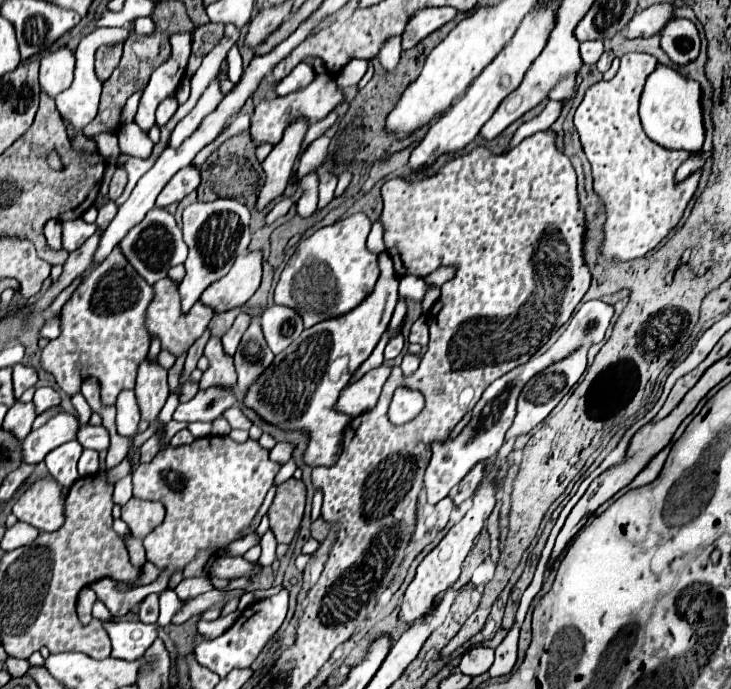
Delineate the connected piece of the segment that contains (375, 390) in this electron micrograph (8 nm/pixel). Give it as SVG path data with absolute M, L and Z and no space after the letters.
M369 370L363 378L344 388L338 398L336 410L355 418L372 409L381 394L385 382L381 382L383 370Z

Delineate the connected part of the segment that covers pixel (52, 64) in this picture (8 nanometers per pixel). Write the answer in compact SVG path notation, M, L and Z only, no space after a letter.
M61 48L41 60L41 88L47 92L47 96L55 98L63 90L69 88L73 82L73 66L75 66L75 56L69 48Z

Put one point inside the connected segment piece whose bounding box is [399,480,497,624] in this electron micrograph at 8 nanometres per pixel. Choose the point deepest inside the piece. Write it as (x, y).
(441, 567)

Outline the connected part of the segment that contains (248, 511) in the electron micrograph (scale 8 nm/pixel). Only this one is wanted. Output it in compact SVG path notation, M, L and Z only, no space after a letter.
M205 436L181 448L161 444L157 456L147 464L139 464L133 474L133 496L139 500L161 502L167 510L165 520L143 540L147 560L153 562L161 574L145 588L121 594L109 578L101 578L91 584L97 598L103 600L113 616L125 616L147 594L165 590L171 576L185 570L199 552L219 554L231 542L243 538L243 532L251 528L279 470L281 464L273 462L269 450L253 438L243 444L229 436Z

